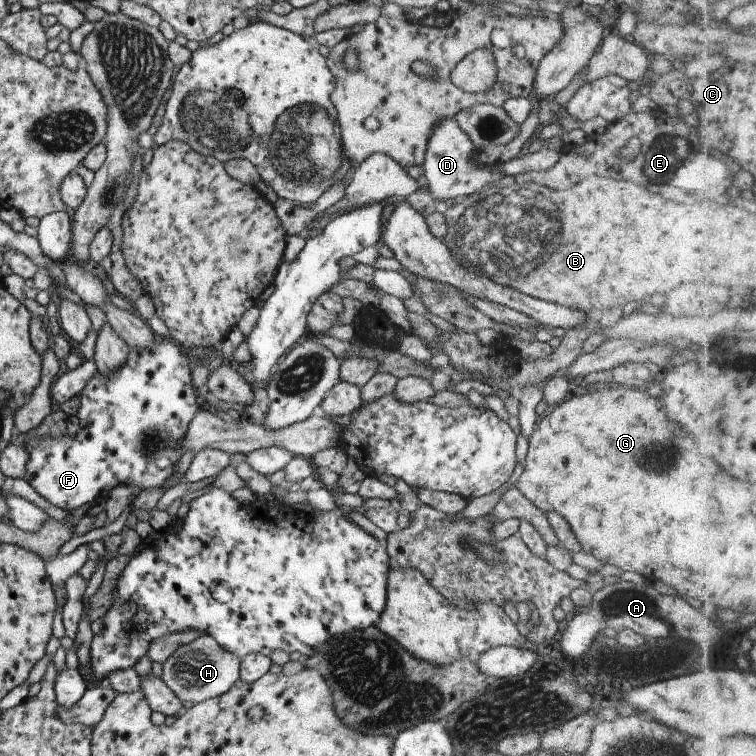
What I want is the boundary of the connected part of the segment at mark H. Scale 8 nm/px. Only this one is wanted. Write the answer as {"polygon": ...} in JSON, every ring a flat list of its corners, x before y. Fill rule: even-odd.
{"polygon":[[200,634,195,640,179,646,161,665,160,679,180,701,198,703,227,692,238,679,240,660,223,650,211,636]]}

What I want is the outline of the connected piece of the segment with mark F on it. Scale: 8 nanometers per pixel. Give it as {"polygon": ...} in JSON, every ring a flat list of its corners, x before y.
{"polygon":[[155,336,147,348,128,349,125,364,107,376,95,371,87,386,79,392,80,406,75,414,77,434,73,438,65,433,55,438,39,436,29,440,25,450,30,450,30,456,27,456,25,476,22,479,47,502,66,511,91,506,105,499,109,490,117,484,133,484,141,490,165,486,181,455,178,442,181,442,187,425,200,409,200,402,193,394,194,386,191,385,192,364,188,354,170,337]]}

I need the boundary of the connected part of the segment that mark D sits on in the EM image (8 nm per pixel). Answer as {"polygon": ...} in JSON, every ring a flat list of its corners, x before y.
{"polygon":[[445,118,445,120,437,120,437,124,433,126,431,134,426,144,424,152,424,161,421,166,423,168,423,180,427,184,427,190,434,201,445,202,445,200,461,200,466,195,476,193,481,188,486,188,491,182,499,180,504,174,493,168,485,168,477,166,473,162,473,144,467,135,453,118]]}

